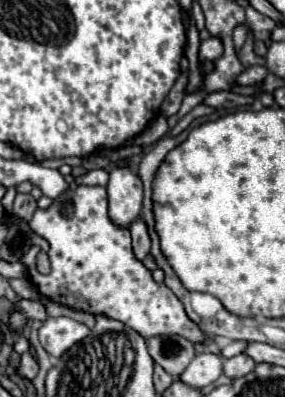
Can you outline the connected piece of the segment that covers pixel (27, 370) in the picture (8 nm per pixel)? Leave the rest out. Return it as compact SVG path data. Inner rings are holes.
M23 353L23 355L21 355L21 363L19 363L19 367L17 367L17 375L31 381L31 379L37 375L37 371L39 371L39 365L37 365L37 361L31 357L31 353Z

